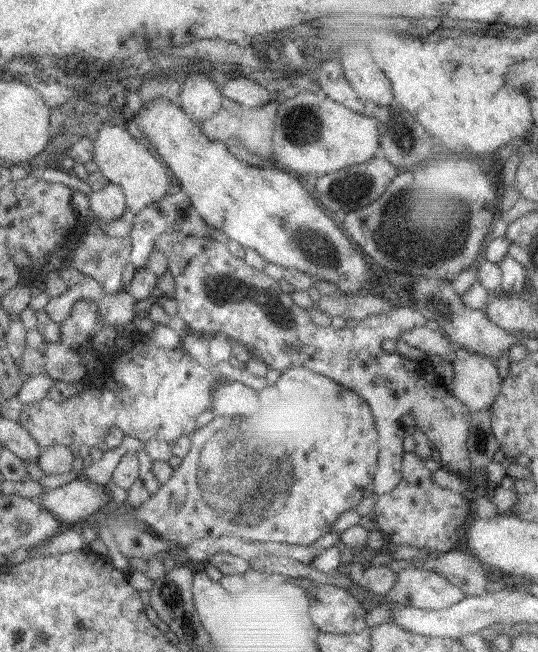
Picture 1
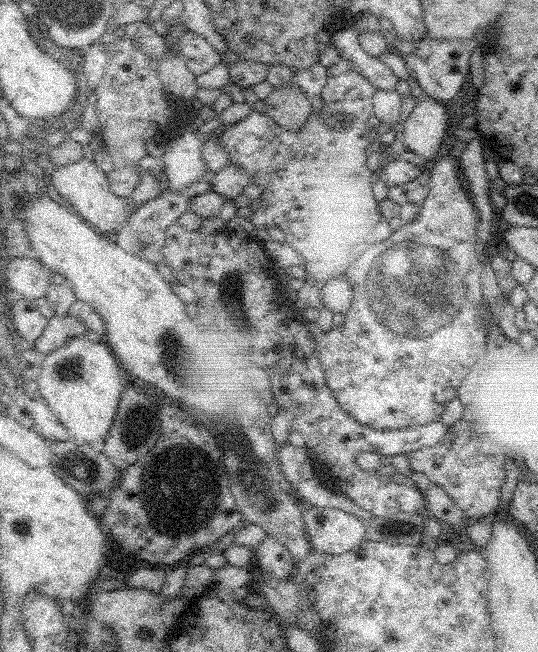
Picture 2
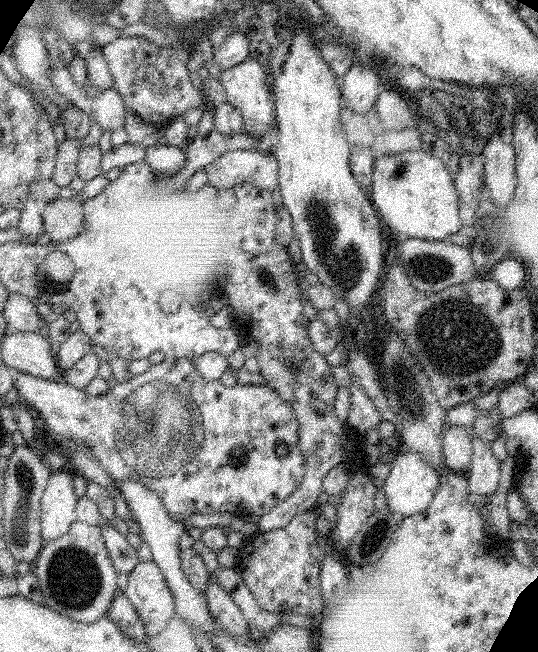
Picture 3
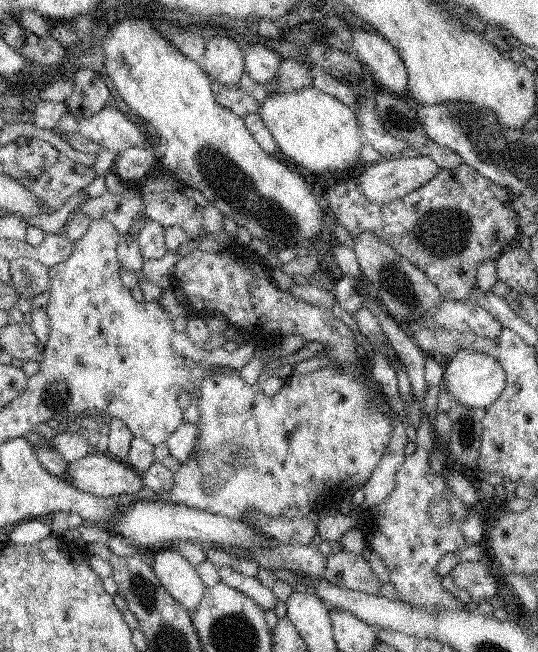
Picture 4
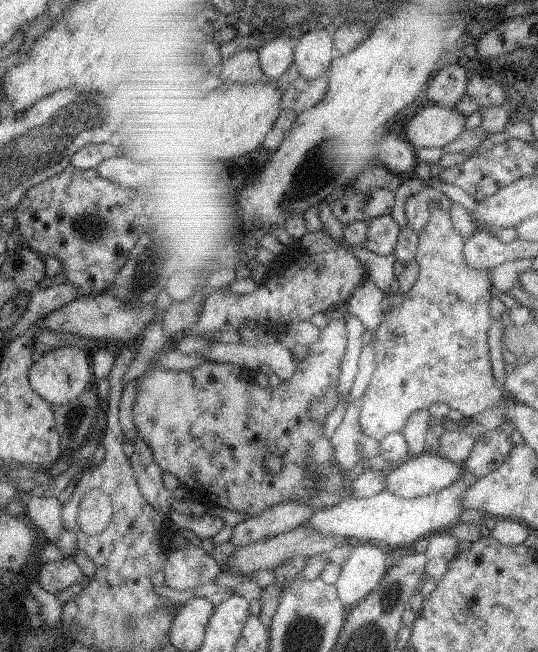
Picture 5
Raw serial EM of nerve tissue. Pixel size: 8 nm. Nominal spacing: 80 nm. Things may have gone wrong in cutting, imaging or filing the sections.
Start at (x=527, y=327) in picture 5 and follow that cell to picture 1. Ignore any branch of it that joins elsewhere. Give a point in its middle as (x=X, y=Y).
(x=60, y=364)

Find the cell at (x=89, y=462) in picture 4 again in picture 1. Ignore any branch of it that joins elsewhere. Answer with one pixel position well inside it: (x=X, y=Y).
(x=74, y=501)

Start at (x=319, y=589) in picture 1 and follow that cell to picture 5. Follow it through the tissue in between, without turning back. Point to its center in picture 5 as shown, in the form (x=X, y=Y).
(x=226, y=627)

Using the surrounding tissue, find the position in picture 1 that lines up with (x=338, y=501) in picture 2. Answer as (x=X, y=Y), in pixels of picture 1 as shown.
(x=448, y=381)

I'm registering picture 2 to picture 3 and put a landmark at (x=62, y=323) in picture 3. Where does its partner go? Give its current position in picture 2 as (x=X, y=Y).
(x=377, y=150)

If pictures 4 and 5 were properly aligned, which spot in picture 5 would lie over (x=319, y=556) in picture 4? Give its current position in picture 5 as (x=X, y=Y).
(x=218, y=556)

